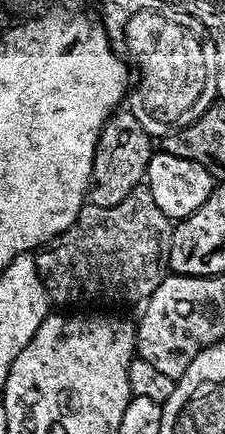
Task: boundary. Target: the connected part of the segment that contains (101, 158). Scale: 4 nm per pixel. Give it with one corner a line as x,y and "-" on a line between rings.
116,110
103,123
99,131
93,170
91,171
91,186
89,189
90,203
97,206
117,206
125,197
144,183
149,166
149,158
153,151
153,137
147,133
145,126
133,118
130,110

